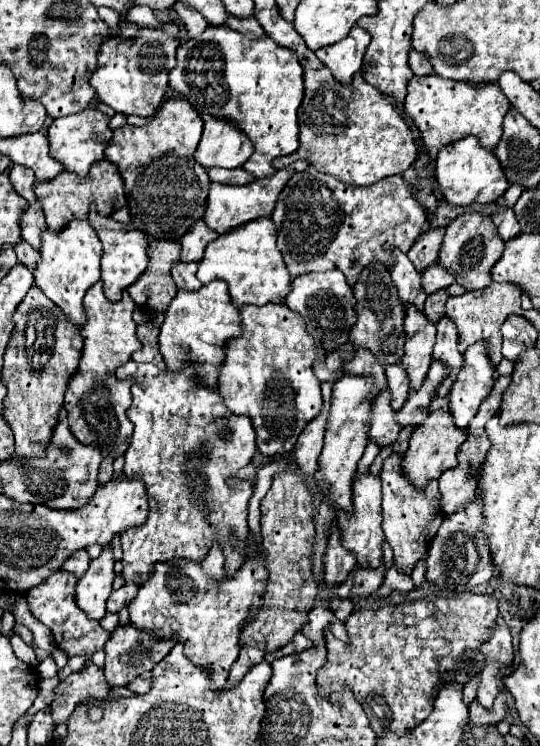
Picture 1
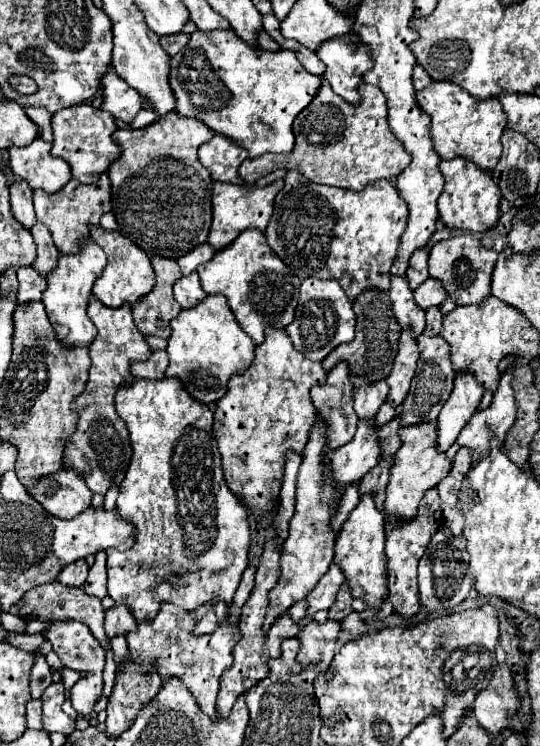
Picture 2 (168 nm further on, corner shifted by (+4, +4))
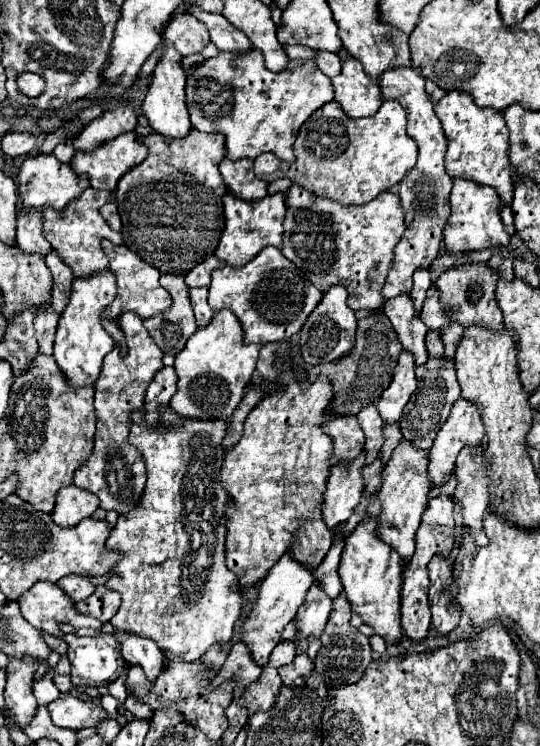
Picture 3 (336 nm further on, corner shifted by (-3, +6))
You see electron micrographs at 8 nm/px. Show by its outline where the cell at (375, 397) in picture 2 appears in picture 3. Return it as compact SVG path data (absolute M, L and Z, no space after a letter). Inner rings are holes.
M374 404L362 408L358 412L358 424L360 428L364 430L364 436L366 436L366 446L364 446L364 452L366 452L366 464L372 464L376 458L378 458L378 452L380 452L380 446L384 442L384 434L382 434L382 418L378 416L378 410Z

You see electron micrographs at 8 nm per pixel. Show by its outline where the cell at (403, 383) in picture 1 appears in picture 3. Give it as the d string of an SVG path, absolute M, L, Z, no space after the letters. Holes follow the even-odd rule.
M392 424L392 426L386 426L384 428L384 444L380 448L380 462L386 464L390 460L390 454L392 450L398 446L398 442L402 440L402 432L400 432L400 426L398 424Z

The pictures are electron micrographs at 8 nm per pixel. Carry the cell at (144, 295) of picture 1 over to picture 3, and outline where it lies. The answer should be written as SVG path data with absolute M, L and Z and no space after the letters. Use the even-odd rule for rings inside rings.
M162 274L160 284L170 292L172 308L144 320L144 326L164 354L176 356L186 346L186 340L196 332L194 312L188 298L188 286L184 284L182 276Z

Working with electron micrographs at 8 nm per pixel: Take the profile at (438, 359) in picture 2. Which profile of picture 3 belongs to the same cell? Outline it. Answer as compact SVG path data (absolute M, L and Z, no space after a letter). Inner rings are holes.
M430 358L424 366L416 368L416 380L418 380L418 388L404 408L404 414L400 420L400 430L402 430L404 440L414 444L414 448L430 450L438 430L448 420L448 414L452 410L454 400L460 398L460 386L456 380L454 362L448 358L440 358L440 360Z

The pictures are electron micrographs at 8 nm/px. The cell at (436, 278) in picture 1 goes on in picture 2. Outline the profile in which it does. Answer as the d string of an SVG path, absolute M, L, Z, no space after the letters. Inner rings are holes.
M429 278L415 290L415 302L421 310L427 310L431 306L439 306L445 300L447 292L443 290L443 282L435 282L435 278Z

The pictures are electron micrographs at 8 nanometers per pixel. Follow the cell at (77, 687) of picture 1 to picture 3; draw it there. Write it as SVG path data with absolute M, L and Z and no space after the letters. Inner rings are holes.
M60 694L60 698L48 704L48 710L50 710L52 722L58 728L82 730L82 728L96 726L96 722L100 720L98 714L92 714L94 710L90 702L76 698L72 694Z

